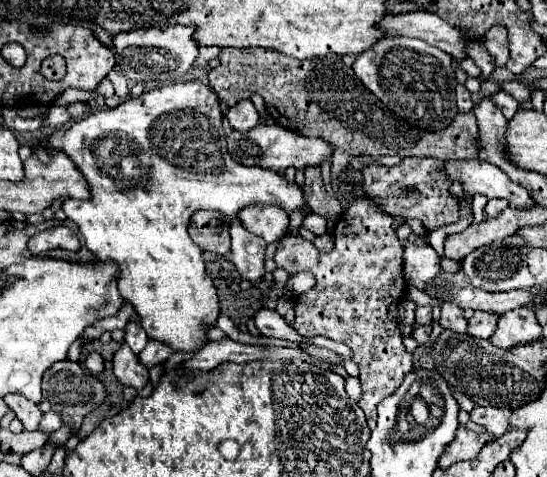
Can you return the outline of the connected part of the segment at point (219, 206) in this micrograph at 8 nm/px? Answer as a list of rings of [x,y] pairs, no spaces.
[[[188,81],[130,97],[114,109],[94,111],[70,123],[68,129],[54,129],[50,137],[38,139],[34,147],[34,155],[40,161],[50,161],[52,151],[62,151],[74,161],[90,185],[90,199],[64,199],[62,211],[78,225],[86,247],[100,261],[114,259],[120,265],[118,289],[122,297],[136,307],[148,337],[166,341],[174,351],[184,353],[196,351],[206,343],[204,327],[214,325],[220,311],[214,283],[204,269],[202,249],[194,245],[188,234],[190,215],[198,209],[210,209],[234,217],[246,209],[246,205],[254,203],[278,205],[288,215],[306,211],[304,191],[296,181],[288,181],[272,169],[236,163],[230,153],[222,153],[222,147],[216,147],[216,135],[226,135],[216,93],[200,81]]]

